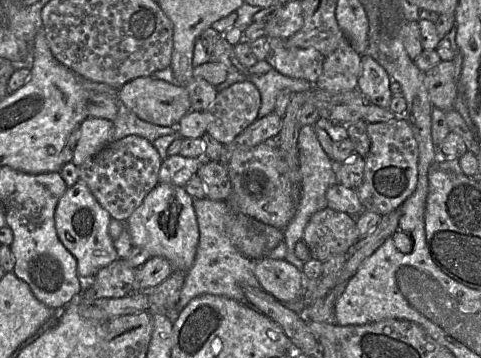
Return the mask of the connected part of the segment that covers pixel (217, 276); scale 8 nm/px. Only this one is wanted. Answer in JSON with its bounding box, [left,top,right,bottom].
[176,198,261,312]

